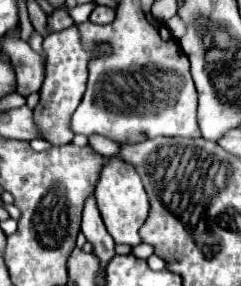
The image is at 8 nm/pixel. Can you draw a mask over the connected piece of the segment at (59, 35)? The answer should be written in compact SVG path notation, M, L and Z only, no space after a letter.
M77 24L71 28L65 28L61 32L53 32L43 40L43 50L47 52L47 76L41 86L41 100L35 108L35 120L45 130L45 140L55 144L69 144L73 138L73 132L69 130L71 114L77 110L87 84L87 66L93 58L107 56L109 46L97 44L95 50L85 50L81 44L81 34L77 30Z

